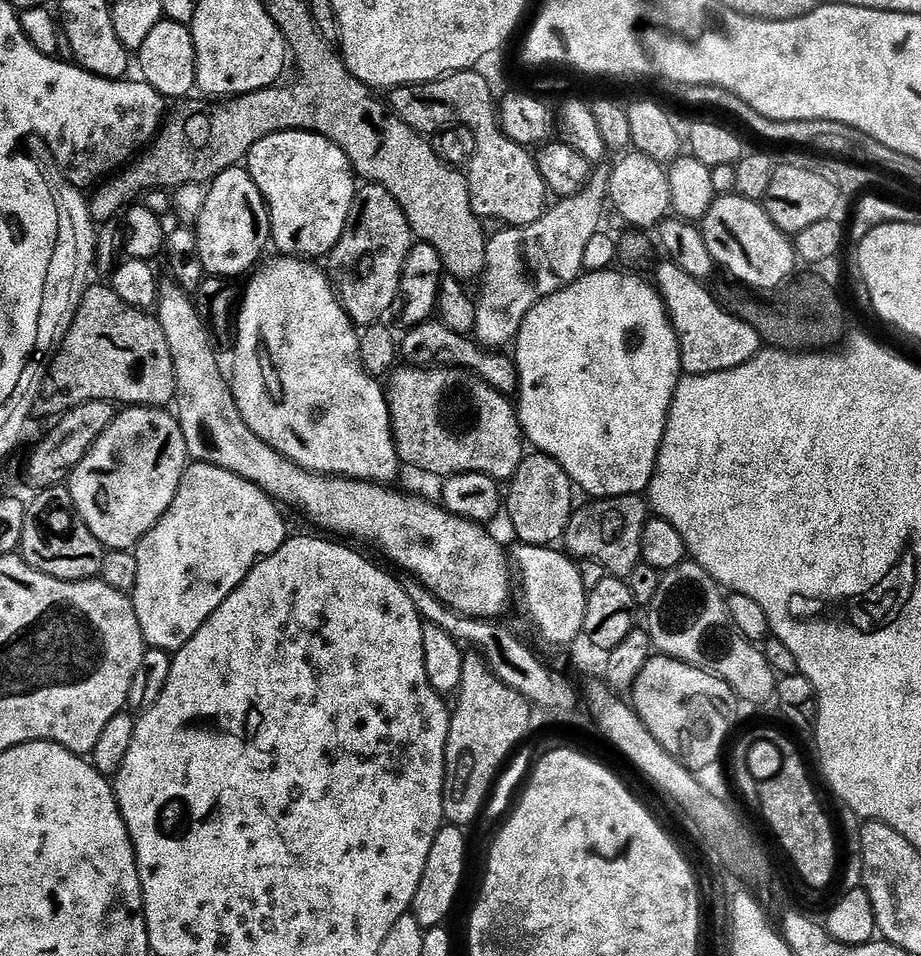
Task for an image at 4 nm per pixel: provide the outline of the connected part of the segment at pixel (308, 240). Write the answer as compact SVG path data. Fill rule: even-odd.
M290 131L278 132L273 136L262 138L252 149L250 149L246 159L246 167L248 173L254 178L254 182L258 186L258 190L264 196L264 201L268 203L268 217L272 223L272 239L271 243L276 244L277 253L283 254L288 258L316 258L312 256L327 257L331 253L332 248L342 238L342 234L348 225L348 215L352 209L352 204L356 201L356 193L358 191L358 177L352 167L352 163L348 160L348 155L343 152L334 142L327 140L325 137L307 131Z

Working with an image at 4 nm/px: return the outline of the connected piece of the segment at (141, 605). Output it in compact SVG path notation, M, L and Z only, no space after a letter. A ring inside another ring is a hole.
M189 463L174 502L134 549L138 562L138 582L136 589L130 593L130 599L149 649L161 648L167 654L179 652L215 614L218 606L222 606L222 602L226 602L226 598L238 590L255 564L273 556L290 539L288 524L279 510L277 501L238 474L213 464Z

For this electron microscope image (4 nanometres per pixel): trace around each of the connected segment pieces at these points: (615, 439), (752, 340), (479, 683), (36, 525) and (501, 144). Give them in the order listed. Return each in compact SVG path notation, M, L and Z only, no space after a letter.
M630 274L630 282L622 284L622 290L616 294L586 294L586 290L578 290L578 294L562 294L560 291L550 293L537 299L531 310L526 314L521 323L520 332L514 341L514 361L516 372L519 376L518 415L520 426L524 429L527 443L532 444L537 453L549 456L556 460L566 470L566 474L572 479L573 485L584 492L589 492L592 498L611 498L614 496L635 496L648 491L648 483L652 481L652 475L648 473L648 436L656 438L654 446L662 446L664 431L668 425L668 414L672 411L672 401L676 399L676 386L682 379L682 360L664 360L664 354L658 354L658 348L664 352L660 340L652 340L652 332L658 330L658 324L654 320L654 312L648 308L648 292L653 285L649 281L641 280L636 274Z
M671 263L660 270L659 293L663 298L664 308L668 312L668 332L672 332L672 344L676 343L679 350L686 352L686 360L694 364L698 362L697 371L702 374L723 371L726 364L718 360L718 346L728 353L729 365L736 367L752 359L761 351L761 333L752 327L740 323L731 313L721 310L716 298L704 288L703 283L687 276Z
M479 654L465 655L464 665L462 666L462 682L458 689L458 697L456 708L451 713L452 725L448 731L448 751L461 750L465 748L468 756L472 756L472 772L460 772L460 784L450 784L450 790L456 793L452 795L451 791L444 793L444 819L449 825L453 825L456 820L468 820L468 816L481 815L480 803L488 796L488 787L493 787L493 780L490 773L493 770L501 771L502 762L521 745L526 739L524 731L527 729L529 714L527 705L517 696L516 692L509 691L504 687L504 681L497 673L493 672L488 661Z
M67 487L45 488L35 493L36 501L26 508L26 522L22 530L19 551L31 568L50 574L59 580L90 580L99 577L105 547L90 534L86 522L72 505Z
M505 132L500 136L488 136L488 140L492 140L492 144L480 144L480 156L473 156L466 168L472 209L485 221L501 220L504 223L501 225L513 224L516 228L527 229L544 216L550 204L548 186L538 170L536 157Z

